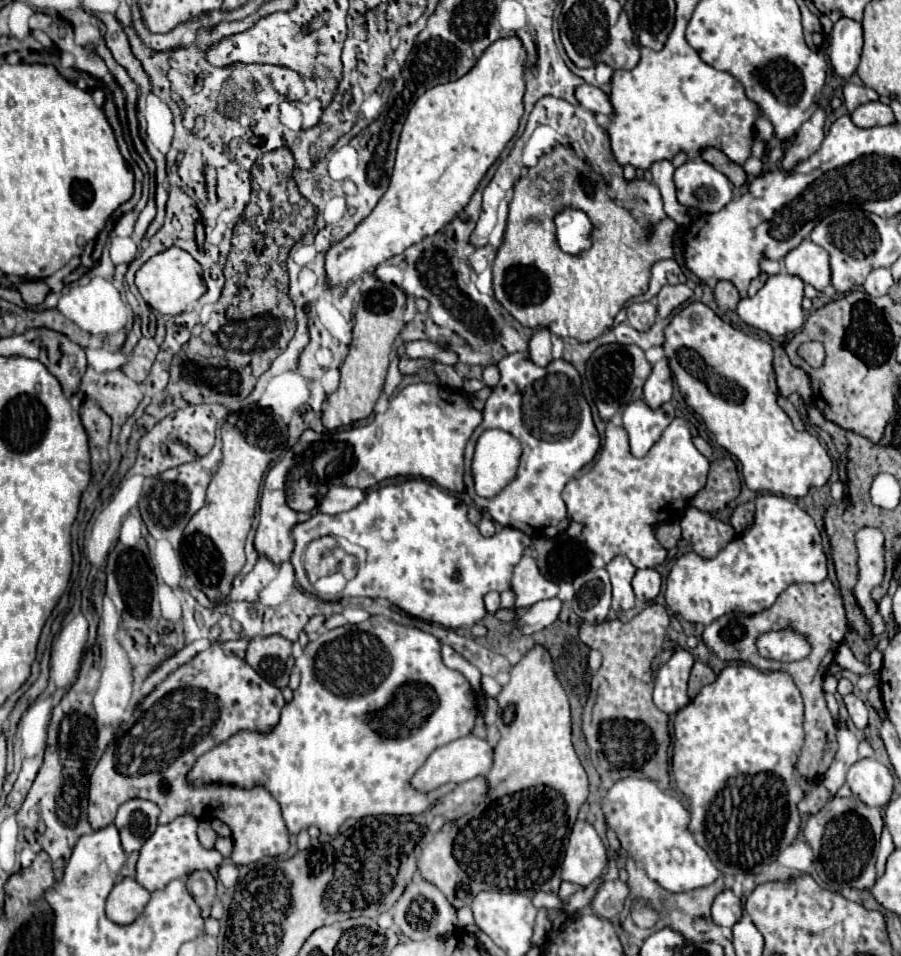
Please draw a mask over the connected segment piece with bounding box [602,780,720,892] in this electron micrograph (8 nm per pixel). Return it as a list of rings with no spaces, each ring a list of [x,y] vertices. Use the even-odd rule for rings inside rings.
[[[620,780],[620,782],[616,782],[602,796],[602,814],[604,814],[604,824],[616,832],[620,846],[630,854],[630,858],[640,862],[642,868],[648,872],[648,876],[652,880],[656,880],[668,892],[696,890],[696,888],[712,884],[720,876],[720,872],[714,868],[714,864],[710,864],[710,858],[706,856],[706,852],[702,852],[702,848],[698,848],[694,838],[686,830],[688,822],[690,822],[688,810],[680,804],[678,798],[662,792],[654,782],[650,782],[650,780]]]

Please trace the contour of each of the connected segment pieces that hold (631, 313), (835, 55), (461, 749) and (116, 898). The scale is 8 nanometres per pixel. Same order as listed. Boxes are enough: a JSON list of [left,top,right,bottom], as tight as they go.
[[628,302,656,332],[830,20,862,80],[412,734,492,792],[106,878,150,924]]

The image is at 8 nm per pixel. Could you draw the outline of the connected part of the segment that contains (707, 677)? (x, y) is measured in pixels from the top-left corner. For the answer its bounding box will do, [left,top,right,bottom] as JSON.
[688,662,716,698]

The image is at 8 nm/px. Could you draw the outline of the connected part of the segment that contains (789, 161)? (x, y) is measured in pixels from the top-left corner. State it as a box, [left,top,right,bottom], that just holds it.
[780,108,826,172]

